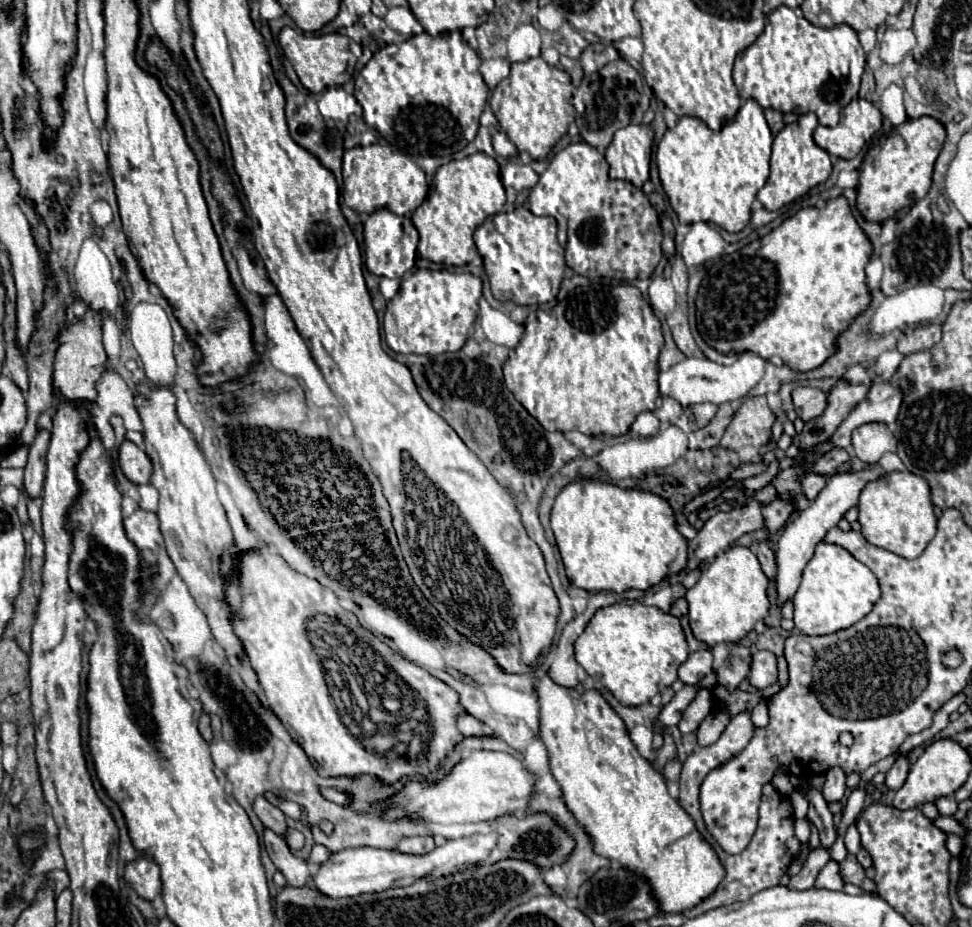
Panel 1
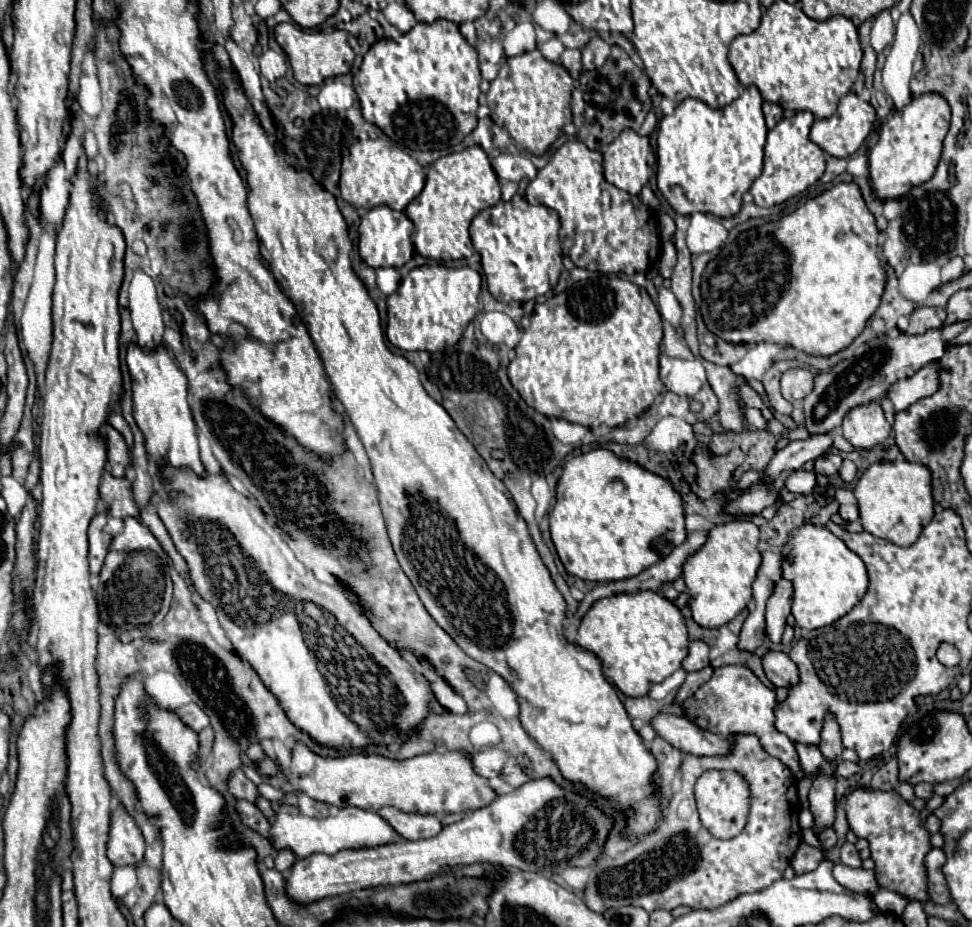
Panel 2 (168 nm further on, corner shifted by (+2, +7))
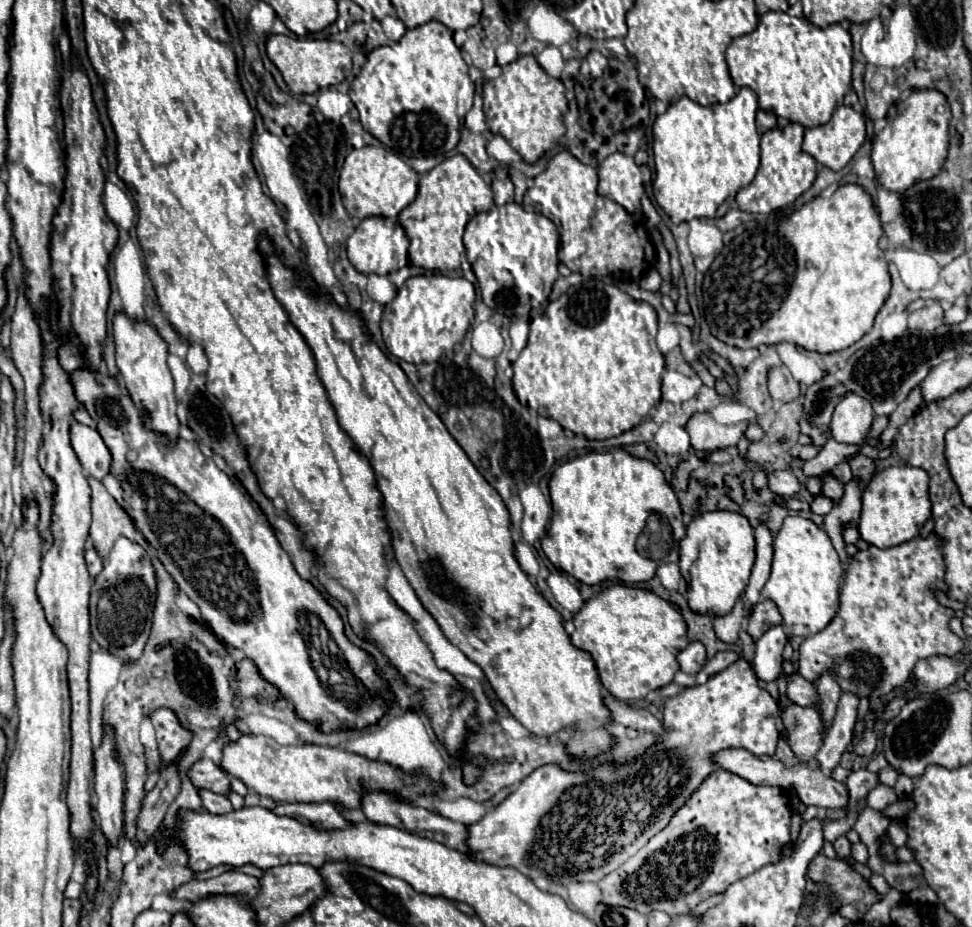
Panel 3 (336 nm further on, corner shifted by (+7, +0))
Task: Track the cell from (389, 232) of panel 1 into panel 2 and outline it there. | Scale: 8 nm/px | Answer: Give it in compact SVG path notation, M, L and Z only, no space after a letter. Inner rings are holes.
M387 205L373 207L361 217L361 225L359 225L361 259L373 269L377 267L397 267L399 269L413 257L414 246L411 237L413 237L413 223L403 211L389 209Z

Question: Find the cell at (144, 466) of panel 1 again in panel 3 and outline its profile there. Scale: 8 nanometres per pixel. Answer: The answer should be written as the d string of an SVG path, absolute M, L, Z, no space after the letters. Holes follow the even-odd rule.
M72 422L70 424L70 444L82 468L86 470L86 474L94 476L96 480L102 480L108 474L112 456L108 452L108 446L104 444L104 440L94 428L84 426L80 422Z

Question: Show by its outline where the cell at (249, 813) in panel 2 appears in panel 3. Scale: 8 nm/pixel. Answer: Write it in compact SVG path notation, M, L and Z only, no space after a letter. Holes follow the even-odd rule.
M198 788L198 796L202 800L202 806L212 812L212 814L220 814L220 812L232 812L232 804L226 796L222 794L216 794L212 790L204 790L204 788Z

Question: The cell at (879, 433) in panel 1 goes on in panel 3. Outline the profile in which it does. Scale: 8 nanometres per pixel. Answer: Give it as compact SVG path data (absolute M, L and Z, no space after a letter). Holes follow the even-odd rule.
M846 392L832 414L832 438L844 444L864 444L874 420L868 400L854 392Z

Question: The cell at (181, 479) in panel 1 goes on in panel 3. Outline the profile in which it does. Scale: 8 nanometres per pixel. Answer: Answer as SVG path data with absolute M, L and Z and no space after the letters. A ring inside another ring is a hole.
M124 312L114 316L114 344L116 344L116 364L122 372L126 390L138 408L144 408L144 420L148 420L148 428L156 428L156 432L164 432L166 436L178 436L178 418L176 418L176 396L174 396L174 380L170 368L166 364L168 344L156 332L150 322L138 322L128 318Z

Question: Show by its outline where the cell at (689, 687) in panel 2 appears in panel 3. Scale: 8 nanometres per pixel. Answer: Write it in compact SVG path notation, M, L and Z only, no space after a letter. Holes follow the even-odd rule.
M722 650L722 652L716 652L714 658L710 658L704 668L696 674L696 684L704 684L710 676L722 672L724 668L728 668L730 664L734 664L736 660L740 658L740 654L736 654L734 650Z

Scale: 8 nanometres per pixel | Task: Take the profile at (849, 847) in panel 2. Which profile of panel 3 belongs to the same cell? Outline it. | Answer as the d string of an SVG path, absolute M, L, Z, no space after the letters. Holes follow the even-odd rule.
M846 836L836 838L836 840L832 842L832 846L834 846L834 850L836 850L838 858L848 858L848 856L850 856L850 842L848 842L848 838L846 838Z

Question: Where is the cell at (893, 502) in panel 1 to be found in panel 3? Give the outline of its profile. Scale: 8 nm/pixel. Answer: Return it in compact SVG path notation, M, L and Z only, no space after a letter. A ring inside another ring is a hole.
M890 466L882 472L876 472L868 488L862 492L862 516L858 532L864 542L878 548L890 548L916 538L928 518L928 474L914 466Z

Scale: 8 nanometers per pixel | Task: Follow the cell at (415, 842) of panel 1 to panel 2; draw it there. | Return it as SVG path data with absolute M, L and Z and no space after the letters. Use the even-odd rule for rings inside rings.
M393 807L379 809L379 815L407 841L413 839L427 839L441 831L441 821L435 815L421 815L421 813L401 813Z

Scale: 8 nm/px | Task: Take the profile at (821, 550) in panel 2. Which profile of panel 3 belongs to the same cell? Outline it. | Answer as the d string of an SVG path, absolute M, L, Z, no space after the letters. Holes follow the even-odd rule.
M786 516L780 532L774 536L772 574L760 594L778 606L784 626L794 636L812 636L824 630L838 612L840 574L842 564L826 530L816 526L810 518Z

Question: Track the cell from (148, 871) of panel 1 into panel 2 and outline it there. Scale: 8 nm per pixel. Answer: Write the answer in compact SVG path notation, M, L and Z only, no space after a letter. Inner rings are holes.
M115 805L113 825L107 843L107 857L113 865L137 865L145 857L145 841L133 819Z

